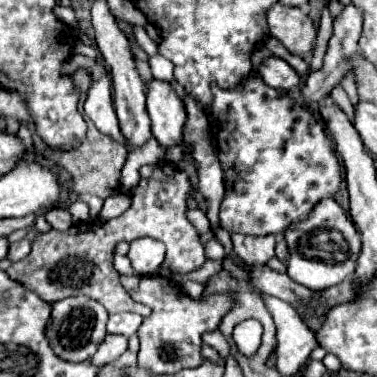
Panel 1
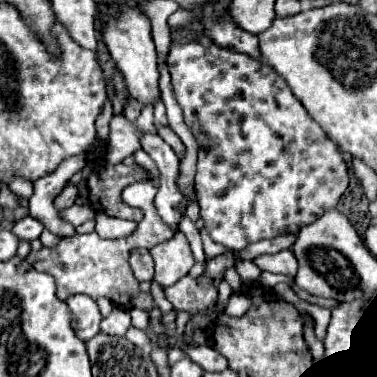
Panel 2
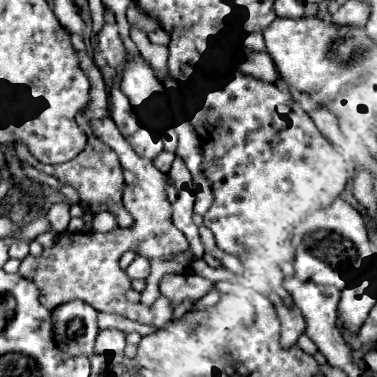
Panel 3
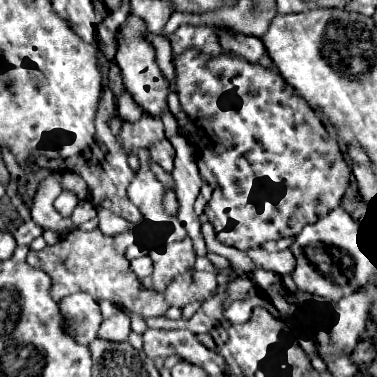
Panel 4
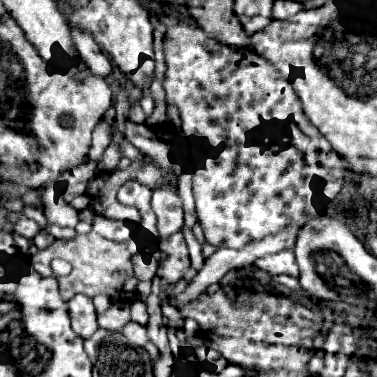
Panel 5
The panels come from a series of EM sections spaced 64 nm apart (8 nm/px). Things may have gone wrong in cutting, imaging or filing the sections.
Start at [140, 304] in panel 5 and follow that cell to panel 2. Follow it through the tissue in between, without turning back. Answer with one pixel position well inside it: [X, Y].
[140, 319]

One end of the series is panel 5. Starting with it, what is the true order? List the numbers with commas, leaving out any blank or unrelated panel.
5, 2, 4, 3, 1

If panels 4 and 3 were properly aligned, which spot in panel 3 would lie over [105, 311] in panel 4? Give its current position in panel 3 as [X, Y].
[101, 318]

